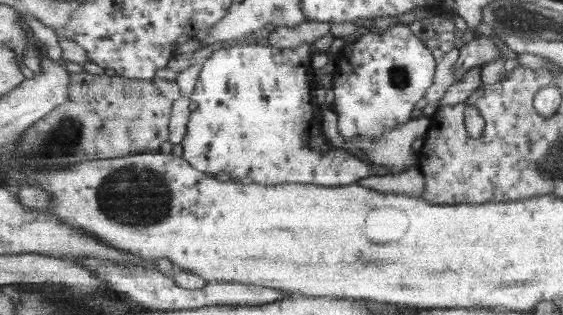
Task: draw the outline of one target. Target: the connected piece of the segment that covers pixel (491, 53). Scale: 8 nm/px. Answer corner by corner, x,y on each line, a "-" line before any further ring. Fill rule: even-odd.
483,36
473,38
460,49
460,57
458,58
458,62
454,64
458,81
463,81
465,74
471,68
475,68
475,66
481,68
484,64
499,60
499,56
501,56
501,50
499,50
499,46
497,46
495,40

